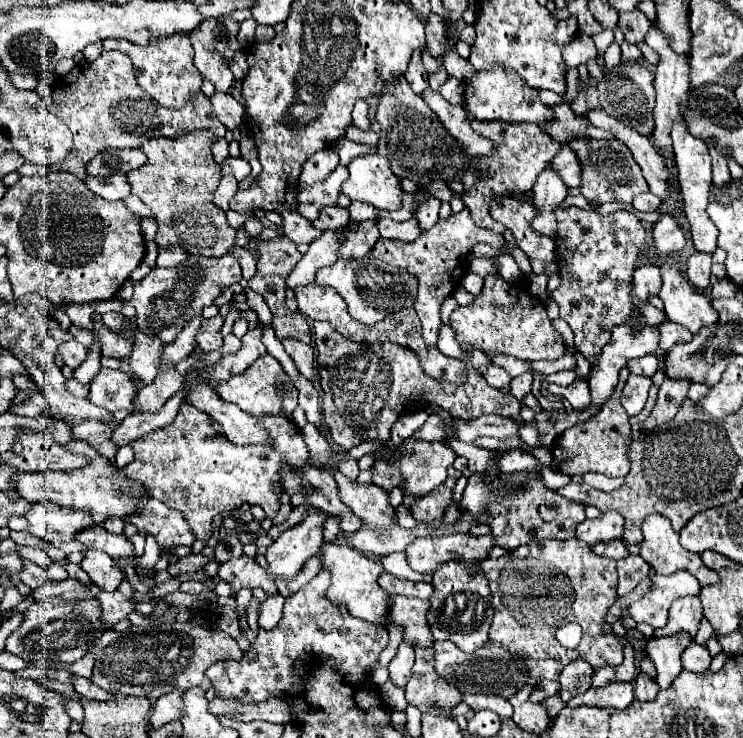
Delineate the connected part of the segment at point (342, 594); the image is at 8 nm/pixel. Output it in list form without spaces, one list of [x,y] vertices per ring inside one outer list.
[[[324,543],[322,551],[324,551],[320,557],[322,567],[332,573],[332,585],[328,589],[328,599],[346,603],[348,611],[362,621],[368,621],[372,625],[386,625],[390,607],[392,607],[392,599],[390,599],[388,591],[384,591],[378,585],[378,577],[384,573],[384,567],[348,545]]]

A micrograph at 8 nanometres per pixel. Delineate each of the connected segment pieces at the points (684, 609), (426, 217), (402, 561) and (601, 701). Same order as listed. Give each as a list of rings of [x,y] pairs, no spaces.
[[[682,597],[676,599],[670,607],[670,621],[664,629],[654,631],[654,637],[676,635],[680,631],[688,631],[692,637],[696,635],[702,619],[702,605],[700,597]]]
[[[428,199],[420,211],[416,211],[416,221],[420,223],[420,229],[428,231],[436,221],[438,221],[438,211],[440,211],[440,201],[438,199]]]
[[[396,553],[396,555],[384,557],[384,565],[386,565],[386,563],[388,563],[388,571],[390,571],[390,573],[398,573],[398,577],[402,577],[402,579],[420,579],[420,573],[414,573],[414,571],[408,567],[404,553]]]
[[[612,681],[606,687],[590,687],[584,695],[576,695],[568,701],[570,707],[576,707],[578,703],[586,703],[590,707],[614,707],[614,709],[626,709],[634,701],[634,685]]]

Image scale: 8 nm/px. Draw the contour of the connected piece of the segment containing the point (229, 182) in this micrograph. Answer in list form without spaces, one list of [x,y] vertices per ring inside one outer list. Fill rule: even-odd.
[[[226,175],[226,177],[220,179],[220,185],[216,187],[216,191],[214,191],[214,195],[212,195],[212,203],[218,205],[220,209],[228,211],[228,209],[230,209],[228,203],[230,203],[230,199],[236,195],[236,191],[238,191],[238,181],[236,181],[232,175]]]

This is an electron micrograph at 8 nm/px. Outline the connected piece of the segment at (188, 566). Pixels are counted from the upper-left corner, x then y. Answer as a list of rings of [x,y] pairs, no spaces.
[[[188,555],[188,557],[182,557],[176,565],[170,565],[170,567],[168,567],[168,573],[170,573],[170,575],[192,573],[192,571],[198,571],[198,569],[206,567],[208,563],[210,563],[210,559],[204,557],[204,555]]]

